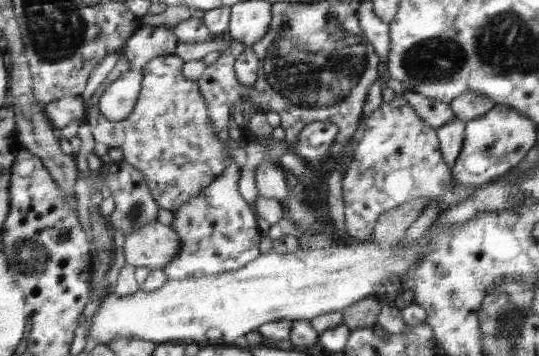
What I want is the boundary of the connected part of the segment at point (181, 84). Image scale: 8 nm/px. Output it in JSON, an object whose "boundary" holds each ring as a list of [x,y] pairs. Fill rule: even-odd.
{"boundary":[[[124,54],[117,62],[105,82],[97,89],[91,99],[87,123],[91,125],[93,136],[97,142],[107,144],[112,148],[120,148],[124,162],[140,170],[146,180],[147,190],[152,198],[164,210],[178,210],[186,202],[198,197],[216,178],[220,177],[234,162],[232,148],[228,142],[222,142],[222,134],[214,129],[210,118],[209,105],[201,93],[201,82],[198,78],[186,78],[186,58],[182,54],[164,54],[144,65],[141,91],[134,110],[121,121],[108,120],[100,110],[100,98],[104,96],[106,88],[118,80],[122,74],[128,72],[130,61]]]}

